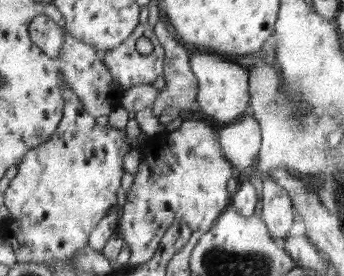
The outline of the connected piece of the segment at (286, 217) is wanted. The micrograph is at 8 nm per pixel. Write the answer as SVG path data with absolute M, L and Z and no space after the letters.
M266 176L261 194L263 220L273 237L277 237L278 241L285 245L285 239L290 235L290 227L296 219L289 191L278 185L272 177Z

